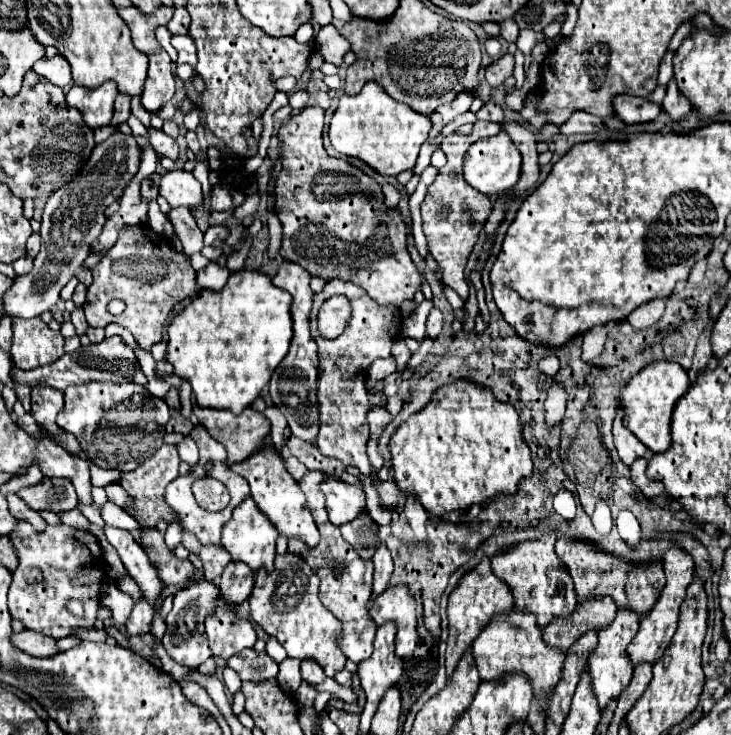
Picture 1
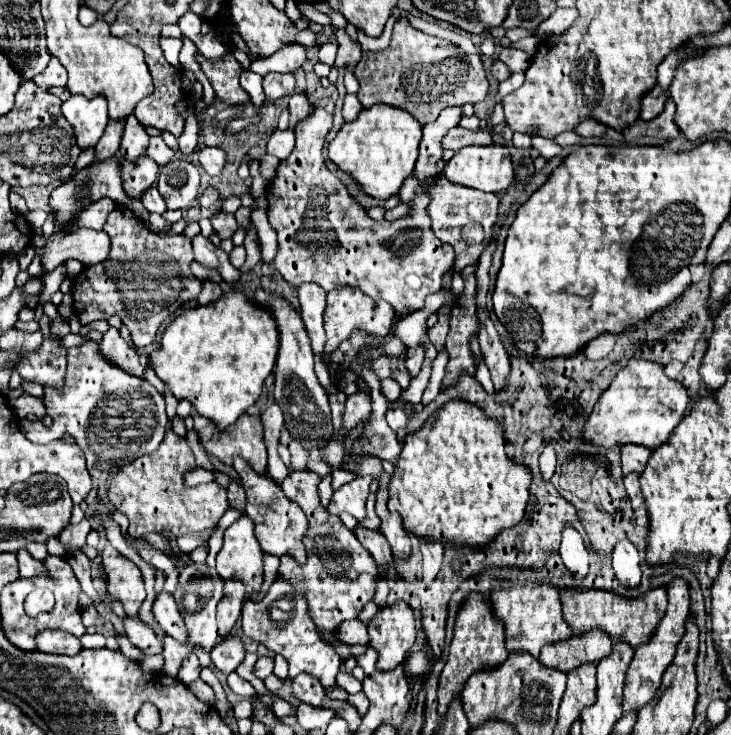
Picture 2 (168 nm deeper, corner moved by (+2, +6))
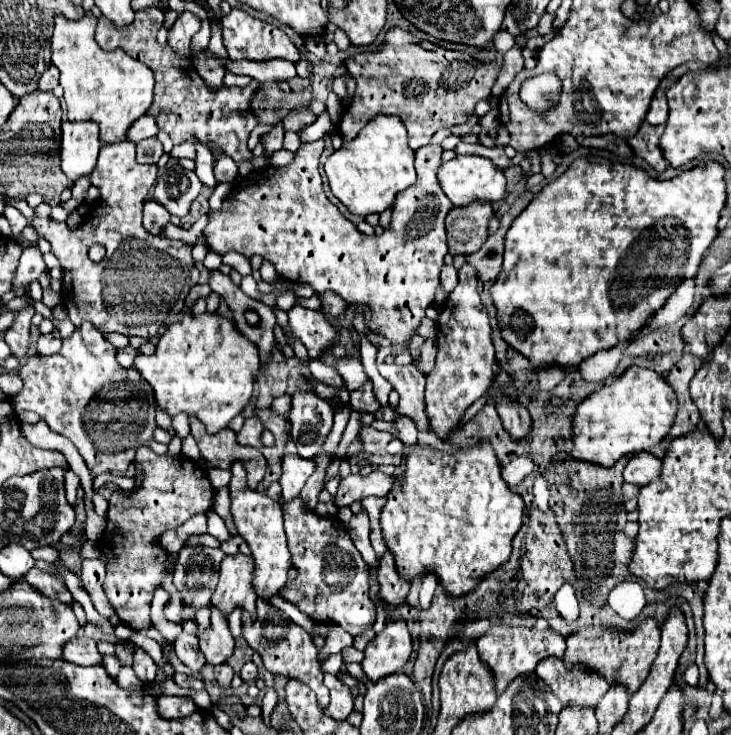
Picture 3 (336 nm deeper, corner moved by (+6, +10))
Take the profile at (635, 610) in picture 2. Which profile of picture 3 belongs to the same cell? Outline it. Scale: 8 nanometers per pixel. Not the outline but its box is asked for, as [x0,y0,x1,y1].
[565,616,659,692]

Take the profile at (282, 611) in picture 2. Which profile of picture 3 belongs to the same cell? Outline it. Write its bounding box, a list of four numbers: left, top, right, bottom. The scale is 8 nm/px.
[243,620,329,708]

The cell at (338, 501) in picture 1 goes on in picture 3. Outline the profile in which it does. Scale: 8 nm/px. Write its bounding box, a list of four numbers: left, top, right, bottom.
[335,470,393,506]

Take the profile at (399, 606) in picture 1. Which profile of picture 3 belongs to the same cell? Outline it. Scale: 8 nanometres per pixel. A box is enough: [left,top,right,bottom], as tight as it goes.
[361,620,413,680]

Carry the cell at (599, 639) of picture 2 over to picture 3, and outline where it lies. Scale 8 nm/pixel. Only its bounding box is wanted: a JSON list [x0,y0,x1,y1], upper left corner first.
[535,656,609,708]

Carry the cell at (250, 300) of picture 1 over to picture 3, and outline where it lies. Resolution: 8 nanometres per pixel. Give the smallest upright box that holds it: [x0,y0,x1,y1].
[135,312,259,434]

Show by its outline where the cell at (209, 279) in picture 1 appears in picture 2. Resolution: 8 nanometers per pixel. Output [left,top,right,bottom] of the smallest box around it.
[197,282,223,306]

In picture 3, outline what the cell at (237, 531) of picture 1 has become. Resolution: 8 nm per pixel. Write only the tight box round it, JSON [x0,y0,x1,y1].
[213,554,255,616]

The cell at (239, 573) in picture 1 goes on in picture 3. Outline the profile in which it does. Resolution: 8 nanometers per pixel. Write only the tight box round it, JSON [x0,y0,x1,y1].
[199,608,235,664]

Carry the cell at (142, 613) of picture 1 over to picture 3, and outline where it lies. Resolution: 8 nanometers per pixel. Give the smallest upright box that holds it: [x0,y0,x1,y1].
[133,646,157,684]

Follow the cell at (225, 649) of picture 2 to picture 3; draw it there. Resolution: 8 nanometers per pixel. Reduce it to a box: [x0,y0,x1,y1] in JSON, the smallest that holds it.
[215,664,233,686]

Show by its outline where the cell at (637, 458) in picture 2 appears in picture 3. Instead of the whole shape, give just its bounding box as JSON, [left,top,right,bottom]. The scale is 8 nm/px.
[623,452,661,484]

